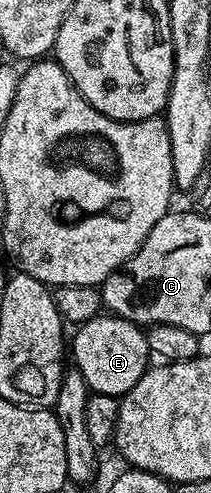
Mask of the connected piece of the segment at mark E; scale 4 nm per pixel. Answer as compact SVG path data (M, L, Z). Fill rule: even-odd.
M102 314L80 325L71 336L71 360L89 384L90 393L126 396L151 366L149 343L142 325L122 316Z

